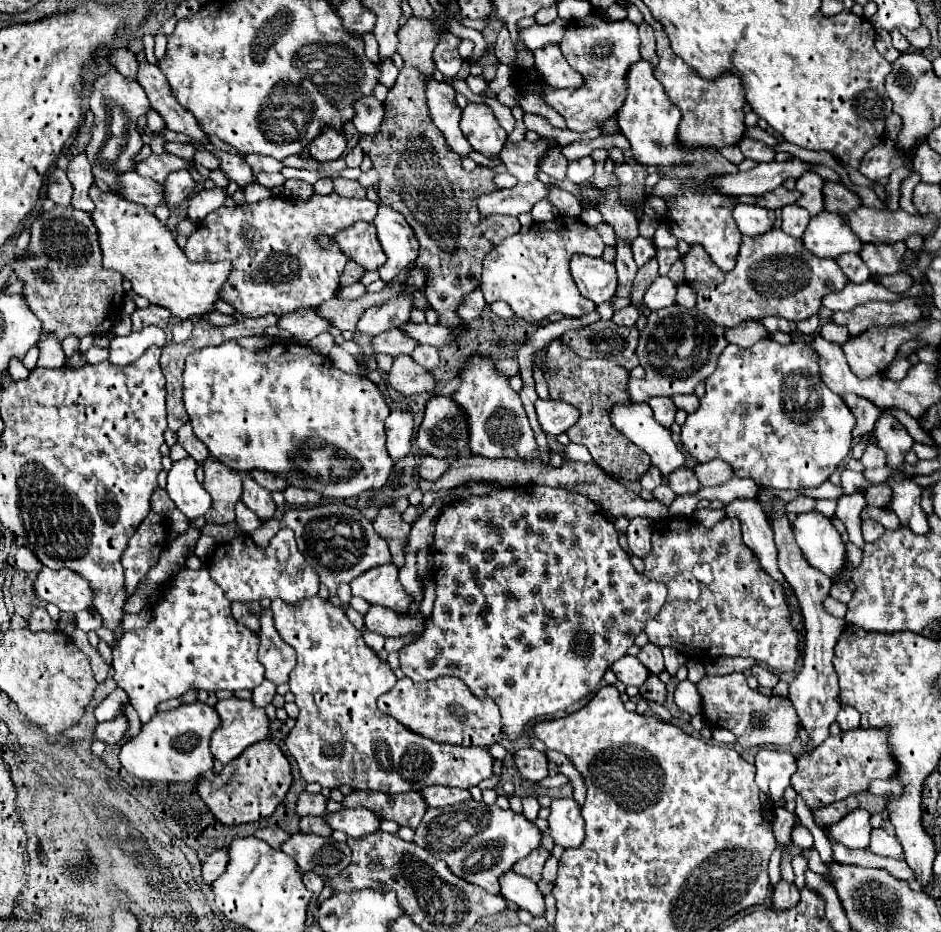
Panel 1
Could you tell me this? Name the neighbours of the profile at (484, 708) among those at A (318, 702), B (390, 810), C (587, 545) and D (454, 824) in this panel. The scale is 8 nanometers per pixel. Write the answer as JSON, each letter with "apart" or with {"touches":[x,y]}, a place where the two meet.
{"A":{"touches":[411,729]},"B":"apart","C":{"touches":[463,682]},"D":"apart"}

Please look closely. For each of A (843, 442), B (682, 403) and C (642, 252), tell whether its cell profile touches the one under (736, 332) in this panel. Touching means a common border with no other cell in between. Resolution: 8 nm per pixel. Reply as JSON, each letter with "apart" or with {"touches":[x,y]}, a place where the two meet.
{"A":{"touches":[748,347]},"B":"apart","C":"apart"}

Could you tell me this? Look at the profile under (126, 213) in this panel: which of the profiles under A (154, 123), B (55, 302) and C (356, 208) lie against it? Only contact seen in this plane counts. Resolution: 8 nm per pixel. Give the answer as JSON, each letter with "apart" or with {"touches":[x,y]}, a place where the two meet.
{"A":"apart","B":{"touches":[101,249]},"C":{"touches":[212,261]}}

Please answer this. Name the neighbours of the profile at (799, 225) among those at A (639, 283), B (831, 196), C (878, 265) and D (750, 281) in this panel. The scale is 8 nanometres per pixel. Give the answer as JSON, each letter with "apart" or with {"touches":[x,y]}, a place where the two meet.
{"A":"apart","B":"apart","C":"apart","D":{"touches":[788,234]}}

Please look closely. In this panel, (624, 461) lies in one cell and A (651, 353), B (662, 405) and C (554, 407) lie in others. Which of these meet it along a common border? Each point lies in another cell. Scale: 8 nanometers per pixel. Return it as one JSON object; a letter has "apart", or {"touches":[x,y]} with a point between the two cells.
{"A":{"touches":[628,392]},"B":"apart","C":{"touches":[570,405]}}

